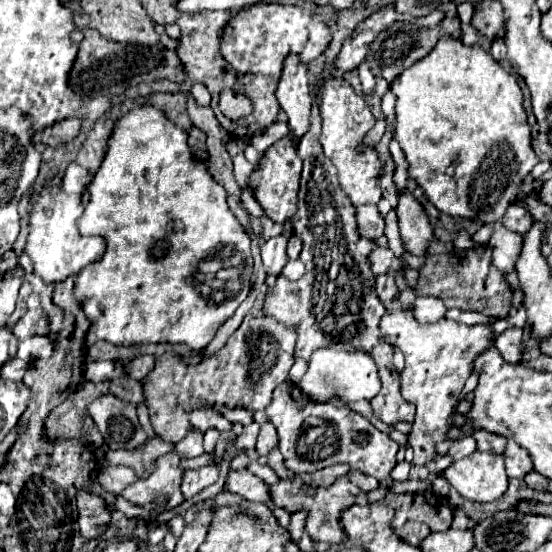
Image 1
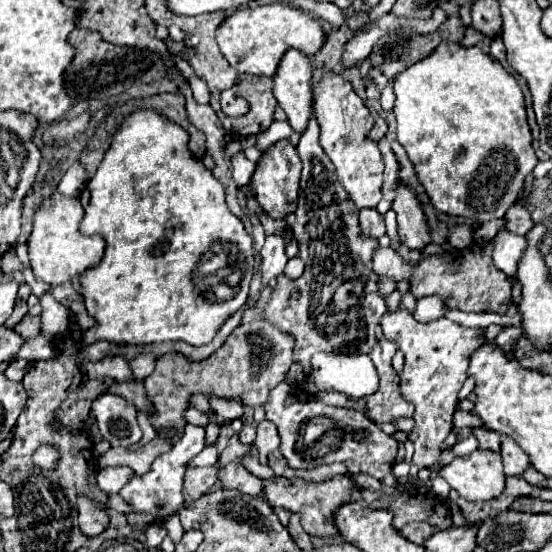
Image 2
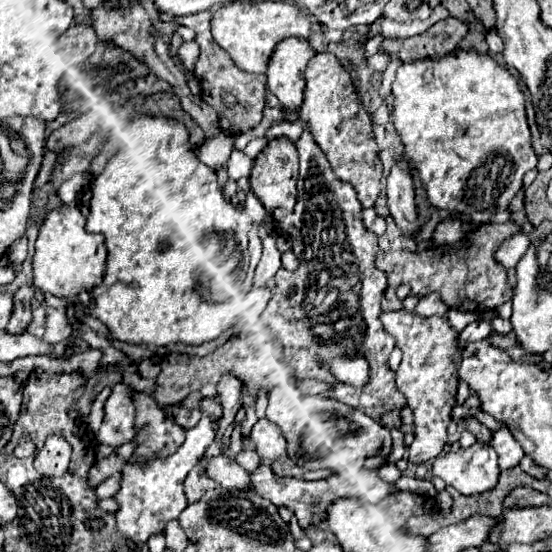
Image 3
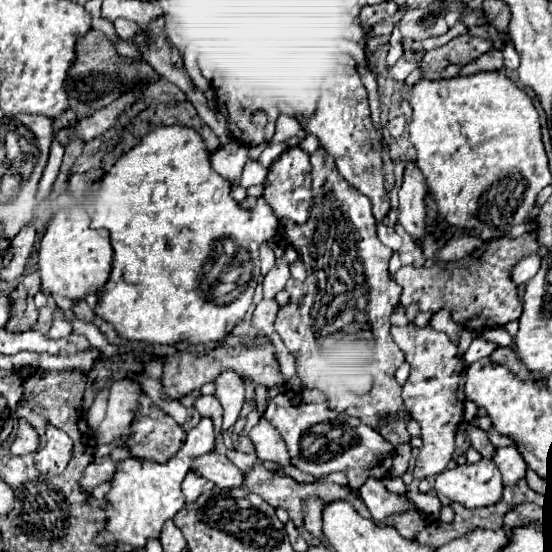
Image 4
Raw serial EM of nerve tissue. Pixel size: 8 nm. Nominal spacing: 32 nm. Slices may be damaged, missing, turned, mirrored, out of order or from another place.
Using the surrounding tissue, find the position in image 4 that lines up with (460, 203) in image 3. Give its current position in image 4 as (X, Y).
(472, 220)

